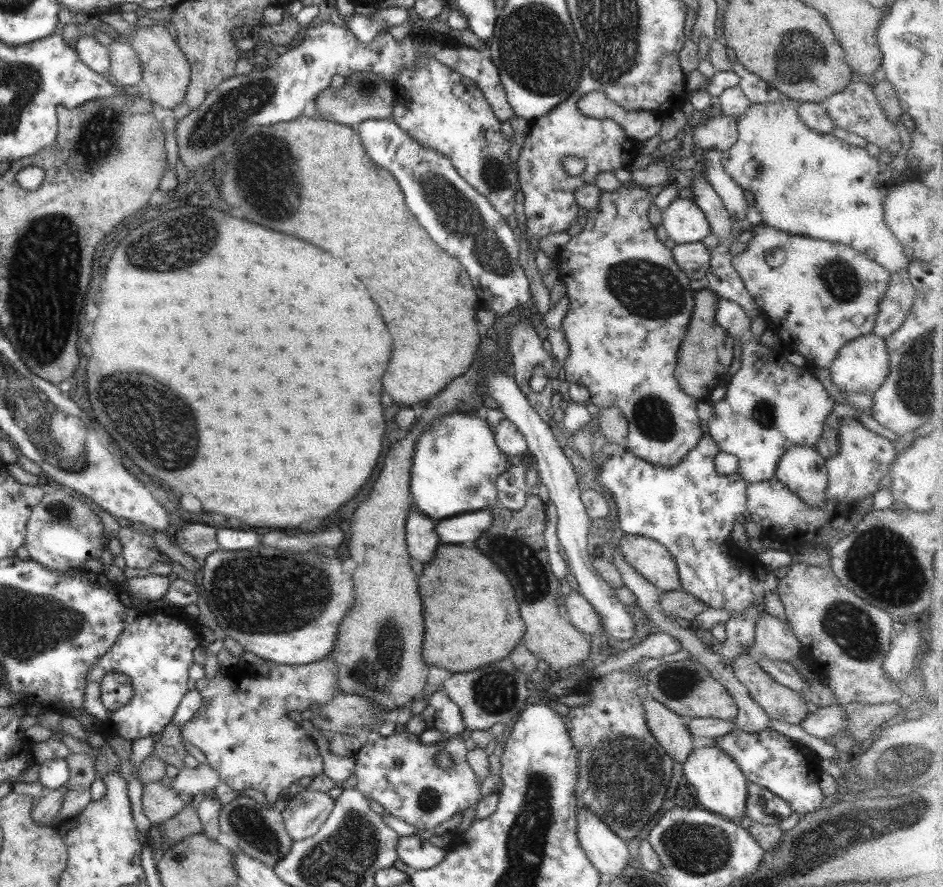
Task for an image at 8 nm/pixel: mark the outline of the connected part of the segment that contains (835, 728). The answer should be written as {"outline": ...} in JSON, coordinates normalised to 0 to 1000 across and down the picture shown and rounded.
{"outline":[[[893,795],[869,798],[865,804],[859,804],[847,817],[859,830],[887,834],[889,825],[895,824],[900,815],[900,805],[895,798]]]}

